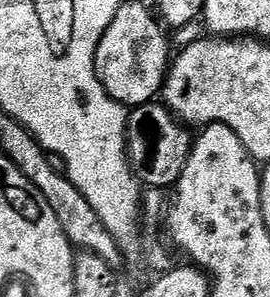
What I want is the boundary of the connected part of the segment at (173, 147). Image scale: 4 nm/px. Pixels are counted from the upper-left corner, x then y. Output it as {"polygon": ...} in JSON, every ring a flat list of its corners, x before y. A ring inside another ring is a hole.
{"polygon":[[162,102,142,103,127,116,127,160,144,188,174,188,187,164,192,142,192,132]]}

